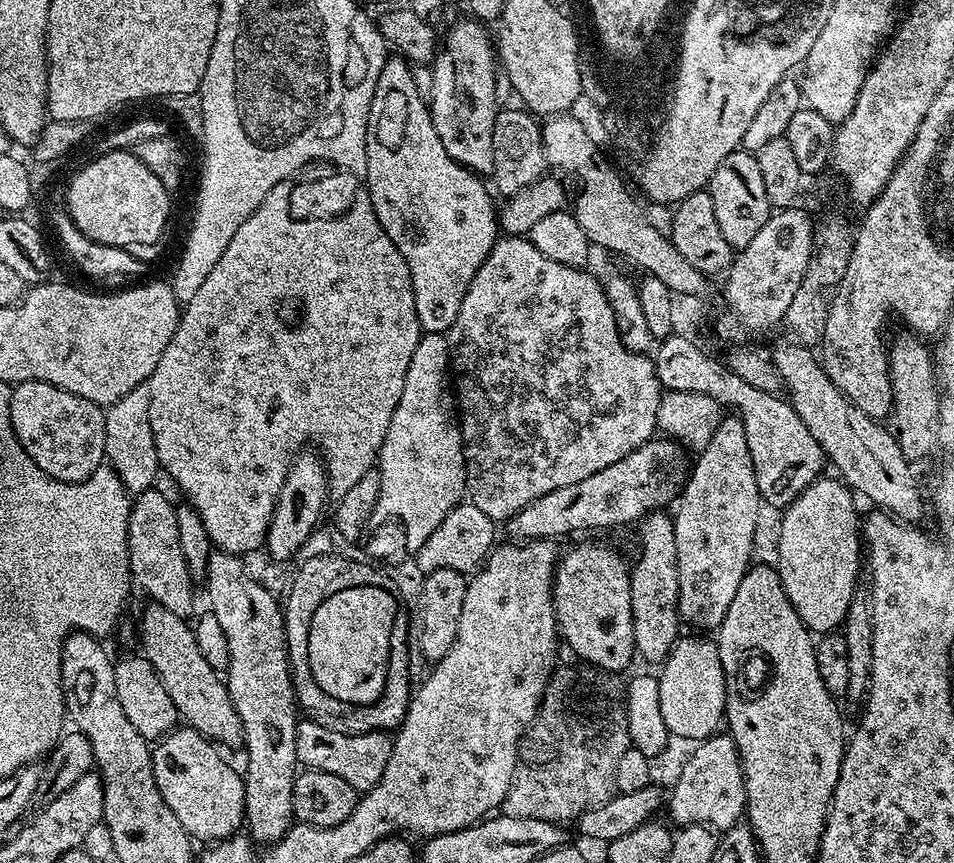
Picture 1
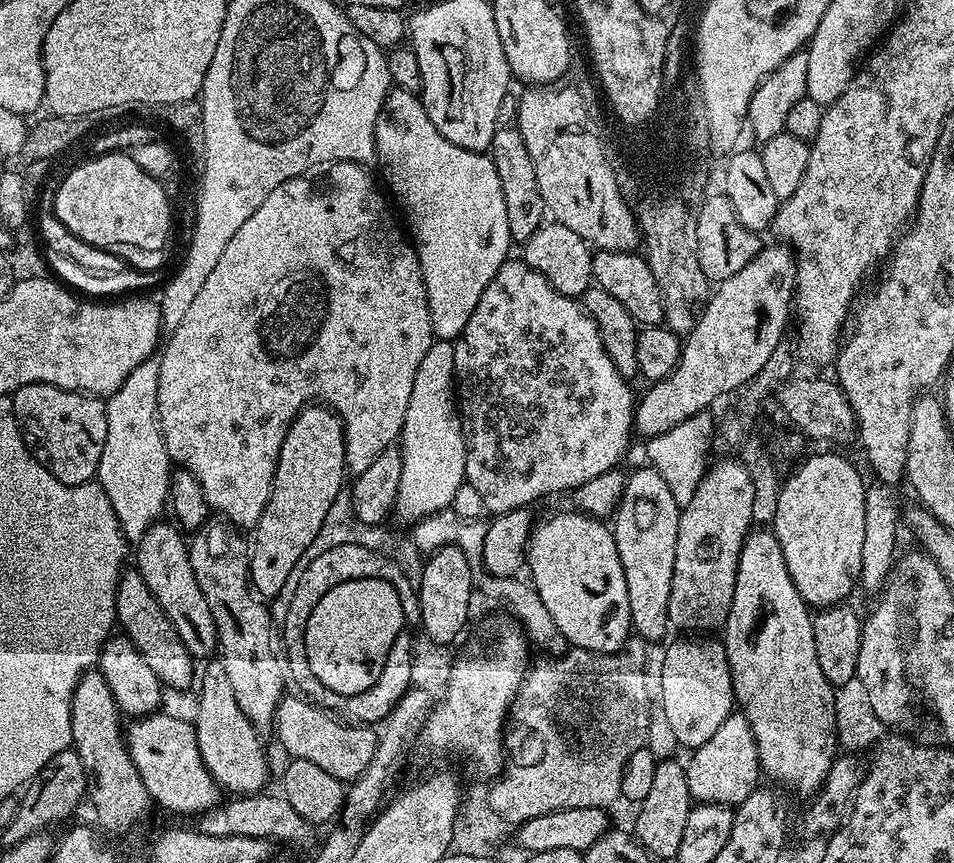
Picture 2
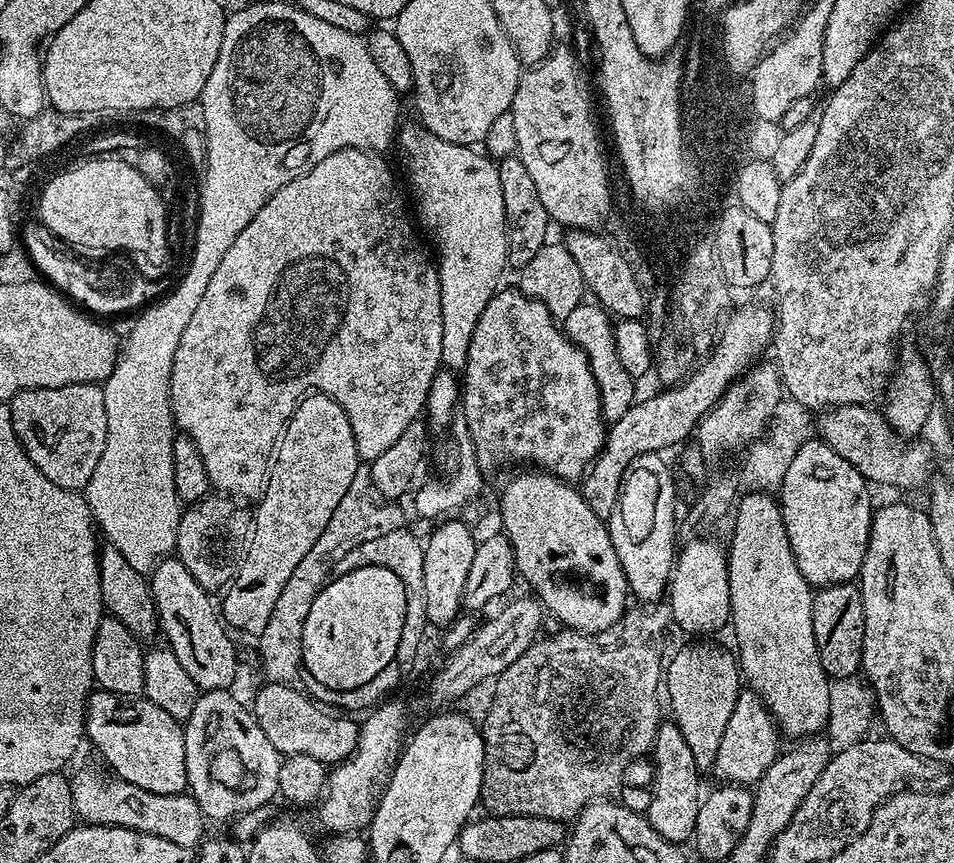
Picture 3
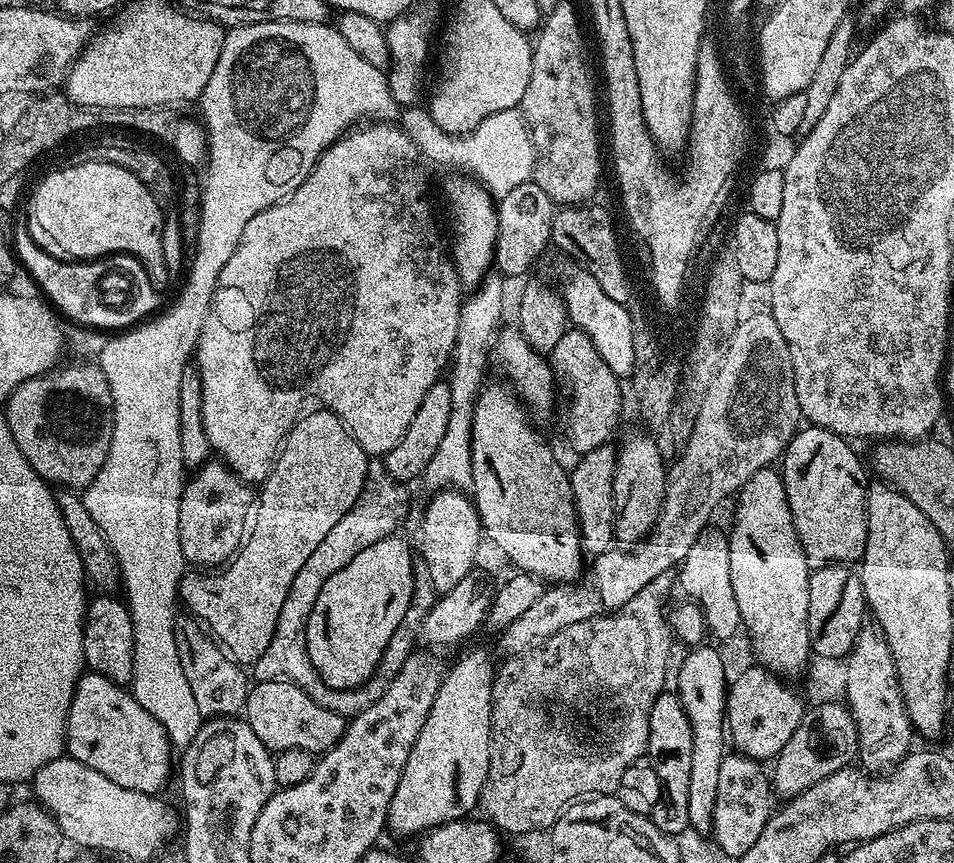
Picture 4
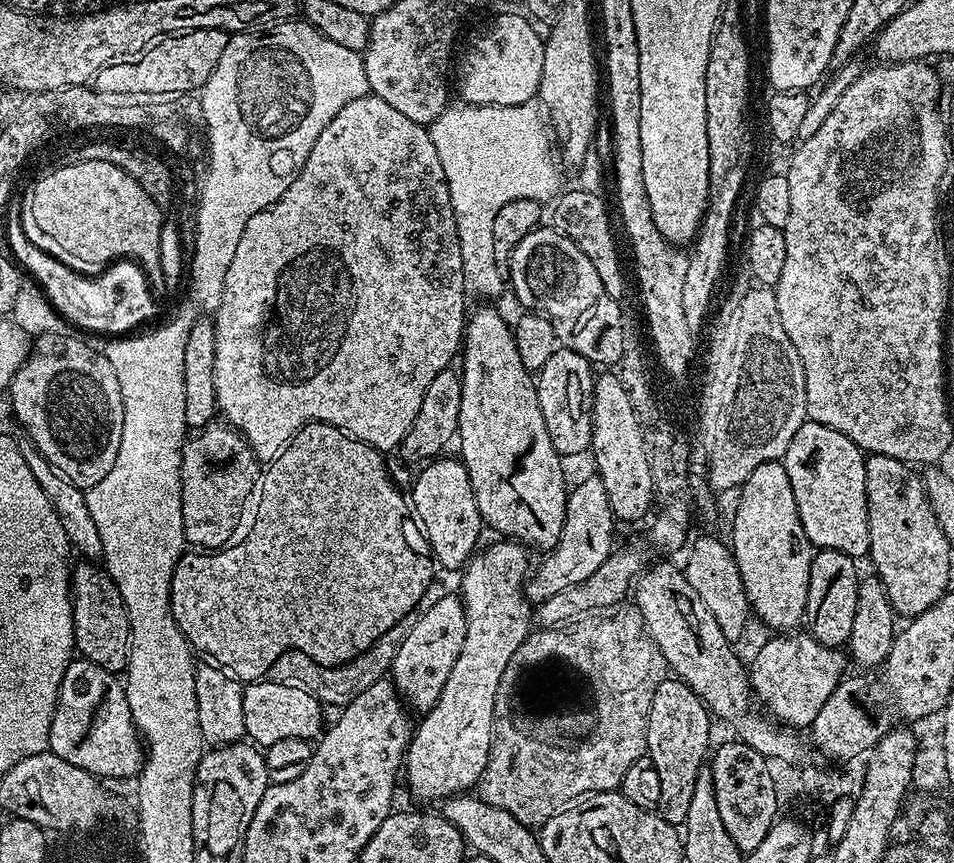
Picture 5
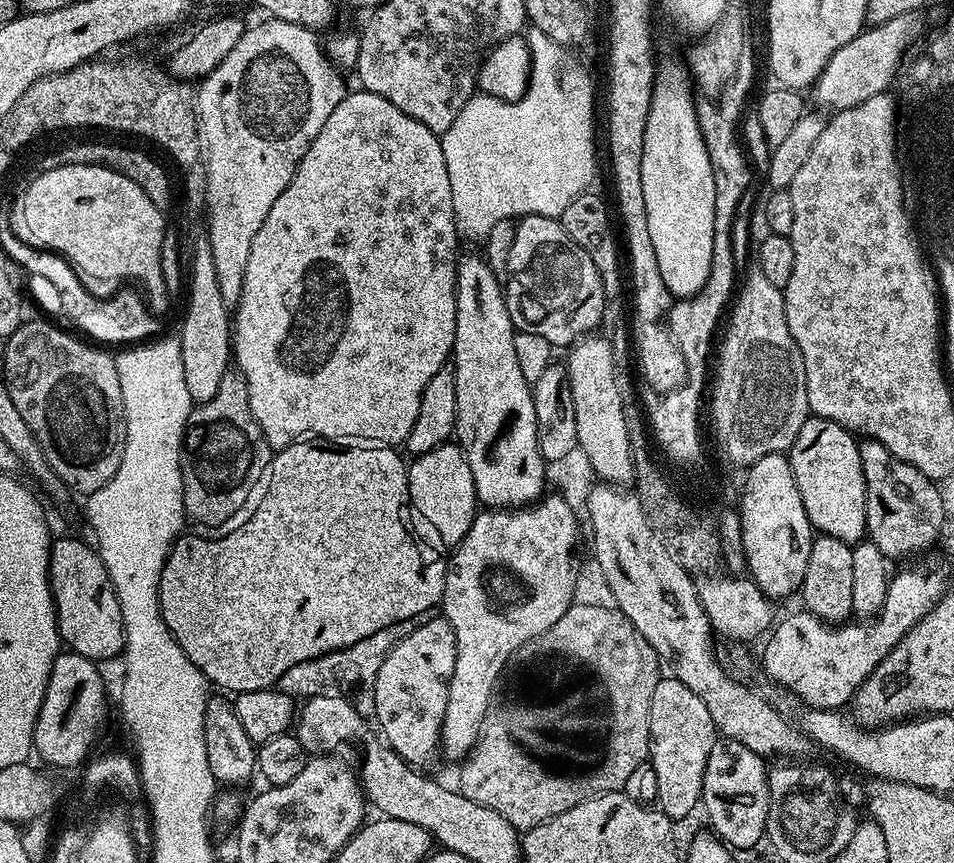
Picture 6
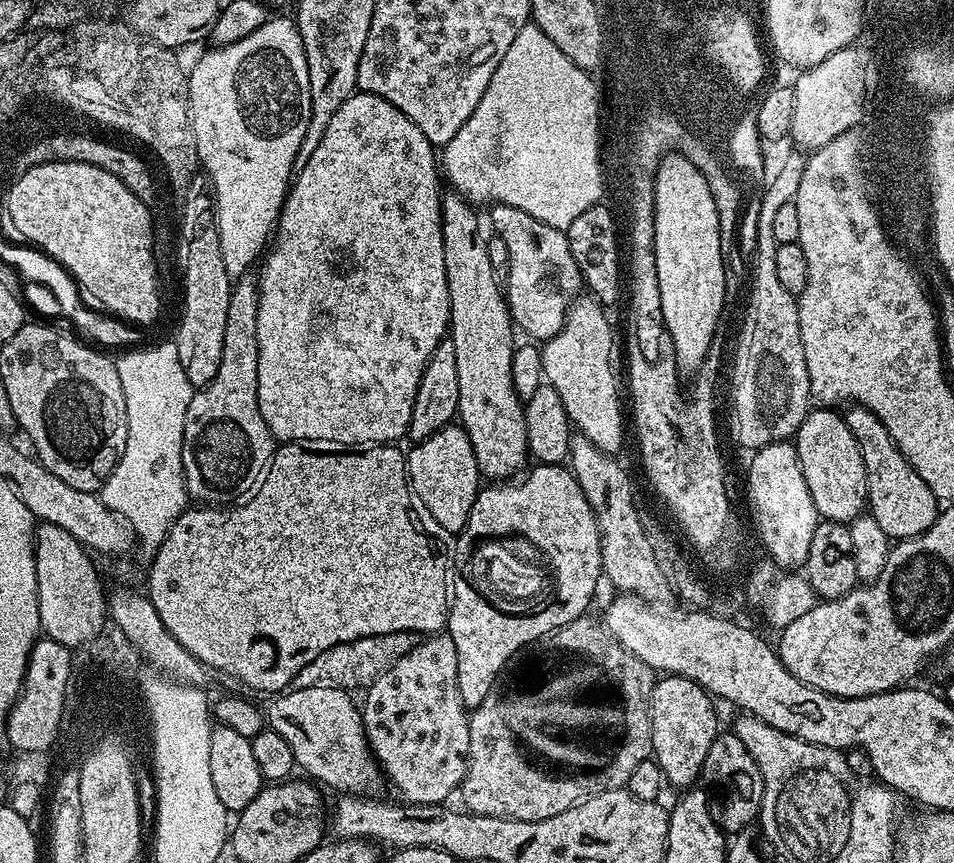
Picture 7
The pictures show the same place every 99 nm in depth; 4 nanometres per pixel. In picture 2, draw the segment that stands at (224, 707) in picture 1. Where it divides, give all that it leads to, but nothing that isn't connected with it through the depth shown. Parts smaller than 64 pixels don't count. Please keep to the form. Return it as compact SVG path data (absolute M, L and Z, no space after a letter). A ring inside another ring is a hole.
M135 570L121 571L120 581L116 587L116 622L119 631L127 636L136 652L142 654L142 658L146 658L146 666L154 670L154 674L165 689L188 688L191 684L193 687L194 657L188 653L186 646L182 646L182 638L178 638L174 626L170 626L166 610L158 606L158 598L150 594L146 582L142 582L140 573Z

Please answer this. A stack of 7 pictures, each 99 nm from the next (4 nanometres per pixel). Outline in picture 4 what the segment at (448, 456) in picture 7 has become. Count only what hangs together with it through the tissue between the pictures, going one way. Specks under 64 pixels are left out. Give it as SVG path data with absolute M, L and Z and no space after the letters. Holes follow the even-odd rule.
M440 490L435 493L431 498L432 501L424 508L424 521L420 524L420 552L418 548L419 559L426 562L426 570L430 570L430 582L434 582L434 590L437 594L443 594L454 590L454 586L458 586L458 582L462 582L462 578L466 578L477 567L476 555L480 552L480 536L482 540L482 529L480 527L480 516L476 512L476 505L463 491L460 490Z

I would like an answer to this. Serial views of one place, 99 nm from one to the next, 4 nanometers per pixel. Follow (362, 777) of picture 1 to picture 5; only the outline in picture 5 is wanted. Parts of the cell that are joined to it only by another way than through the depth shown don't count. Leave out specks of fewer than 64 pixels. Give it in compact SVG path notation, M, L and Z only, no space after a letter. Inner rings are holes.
M270 679L251 681L244 689L242 718L247 739L261 749L282 742L282 738L302 738L315 741L325 727L325 709L306 690L298 686L286 686Z

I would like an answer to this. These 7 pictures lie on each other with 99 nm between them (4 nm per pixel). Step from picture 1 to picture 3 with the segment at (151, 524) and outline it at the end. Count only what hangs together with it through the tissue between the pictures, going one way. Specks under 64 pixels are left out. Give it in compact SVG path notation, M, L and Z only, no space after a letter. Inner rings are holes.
M179 558L161 560L150 573L150 587L156 617L160 620L159 631L162 636L164 632L167 647L172 649L174 658L182 662L182 670L194 678L197 689L205 692L231 689L236 680L236 644L232 641L233 633L222 619L217 601L215 604L208 597L211 596L209 589L197 582Z

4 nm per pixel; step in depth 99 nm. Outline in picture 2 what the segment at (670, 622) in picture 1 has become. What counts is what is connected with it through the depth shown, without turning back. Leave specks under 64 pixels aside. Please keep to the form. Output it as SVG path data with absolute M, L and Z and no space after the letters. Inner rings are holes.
M645 466L637 472L627 473L624 492L620 495L610 524L618 546L618 558L626 574L626 598L630 598L632 632L647 642L663 641L663 636L670 632L667 607L674 576L681 509L675 504L662 474L651 466Z

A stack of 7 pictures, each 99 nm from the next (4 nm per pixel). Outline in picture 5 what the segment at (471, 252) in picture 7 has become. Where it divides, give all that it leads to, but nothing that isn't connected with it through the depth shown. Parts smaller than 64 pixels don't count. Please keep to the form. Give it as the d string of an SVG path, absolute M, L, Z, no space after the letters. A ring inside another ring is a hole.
M480 308L473 316L471 313L464 326L462 360L463 356L458 456L468 468L480 519L487 527L489 524L494 531L501 532L501 537L519 542L529 549L551 550L562 534L570 487L563 480L559 466L561 457L554 450L552 428L538 406L533 373L524 365L518 354L516 337L510 324L492 308Z

